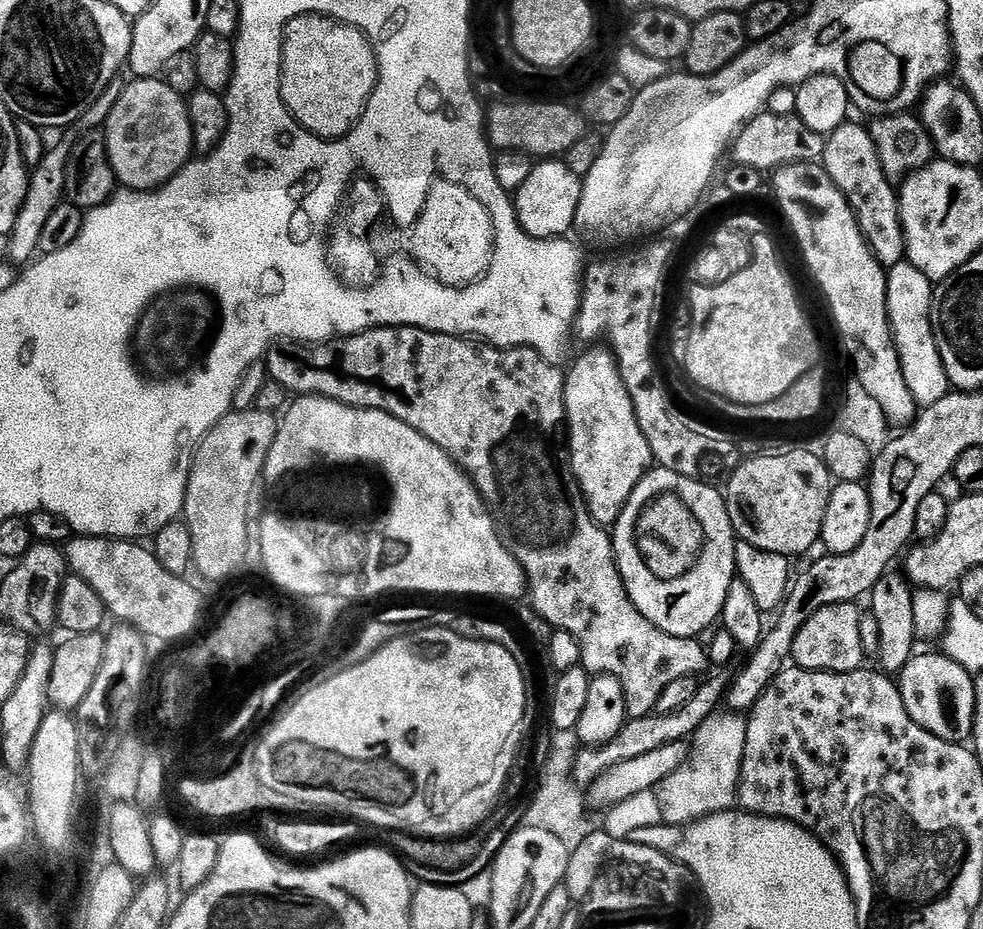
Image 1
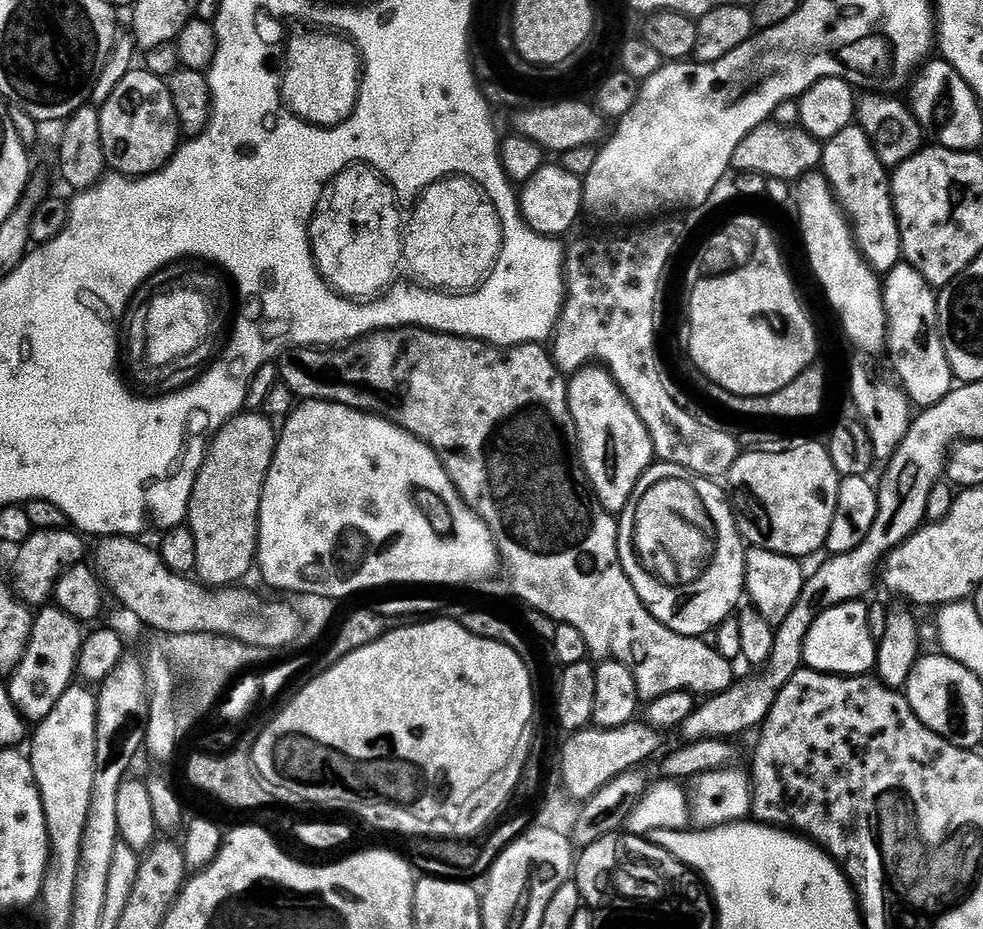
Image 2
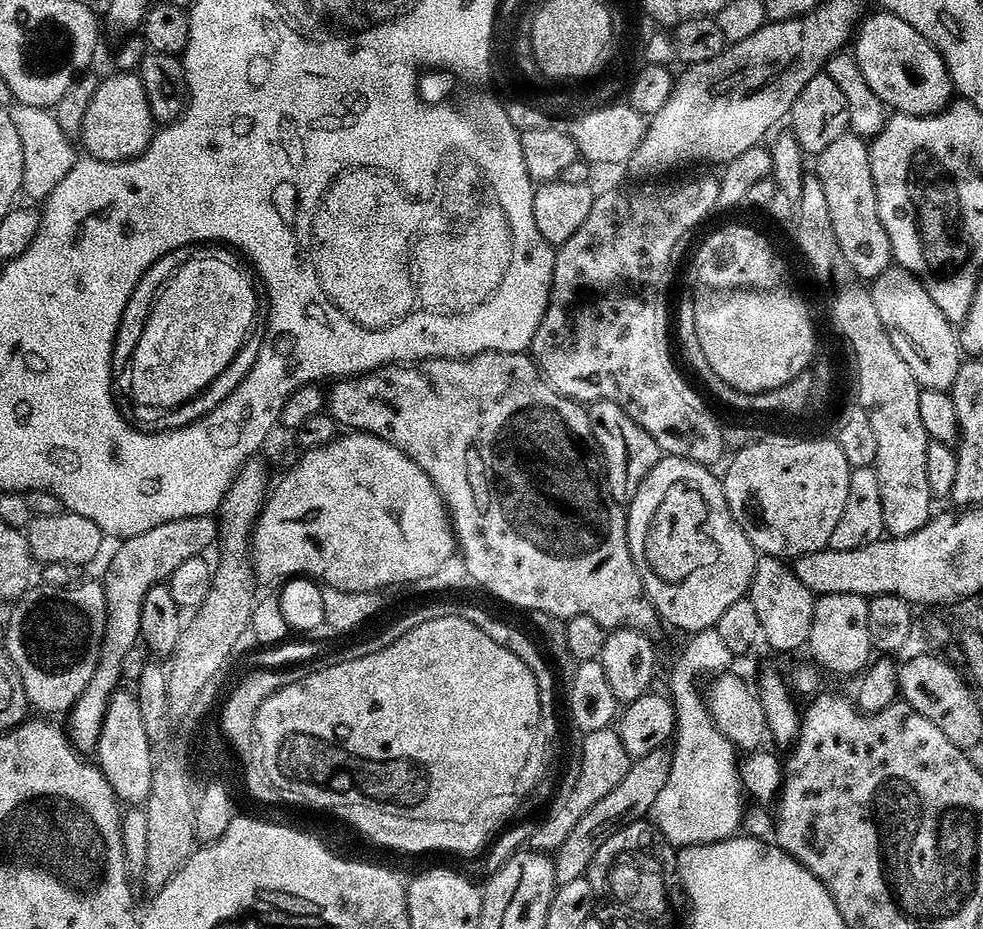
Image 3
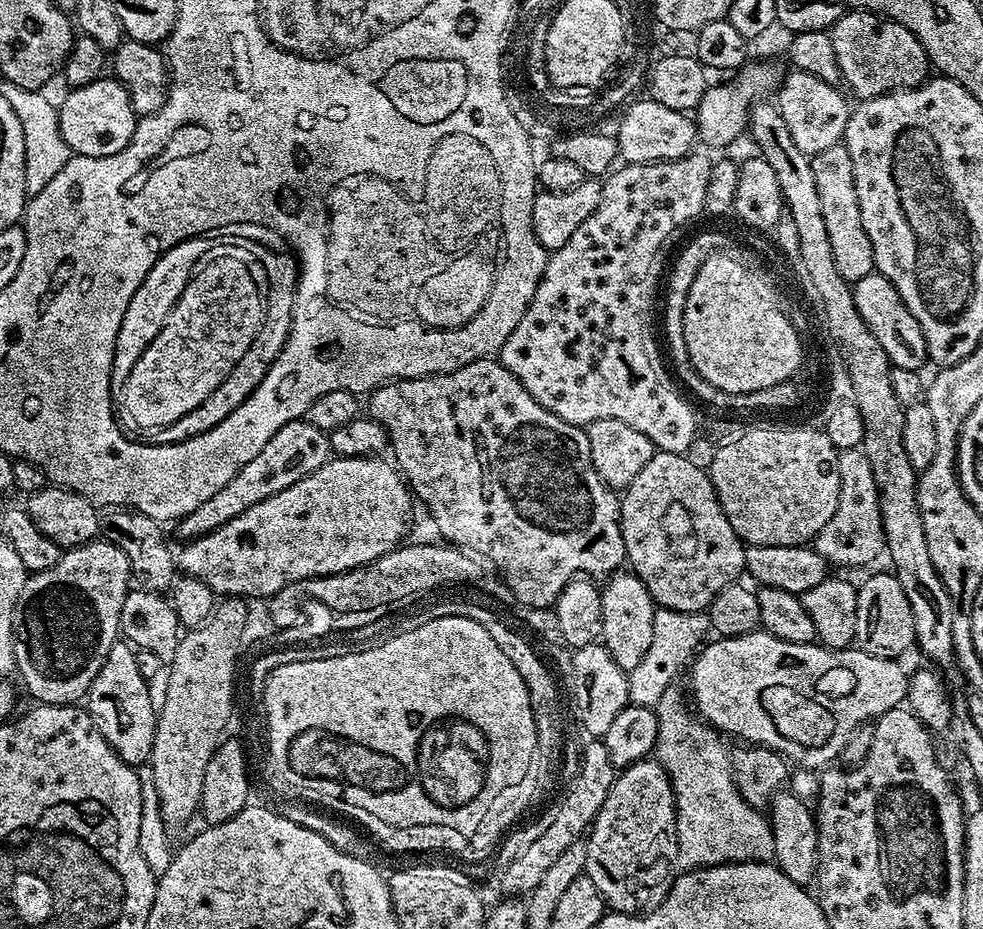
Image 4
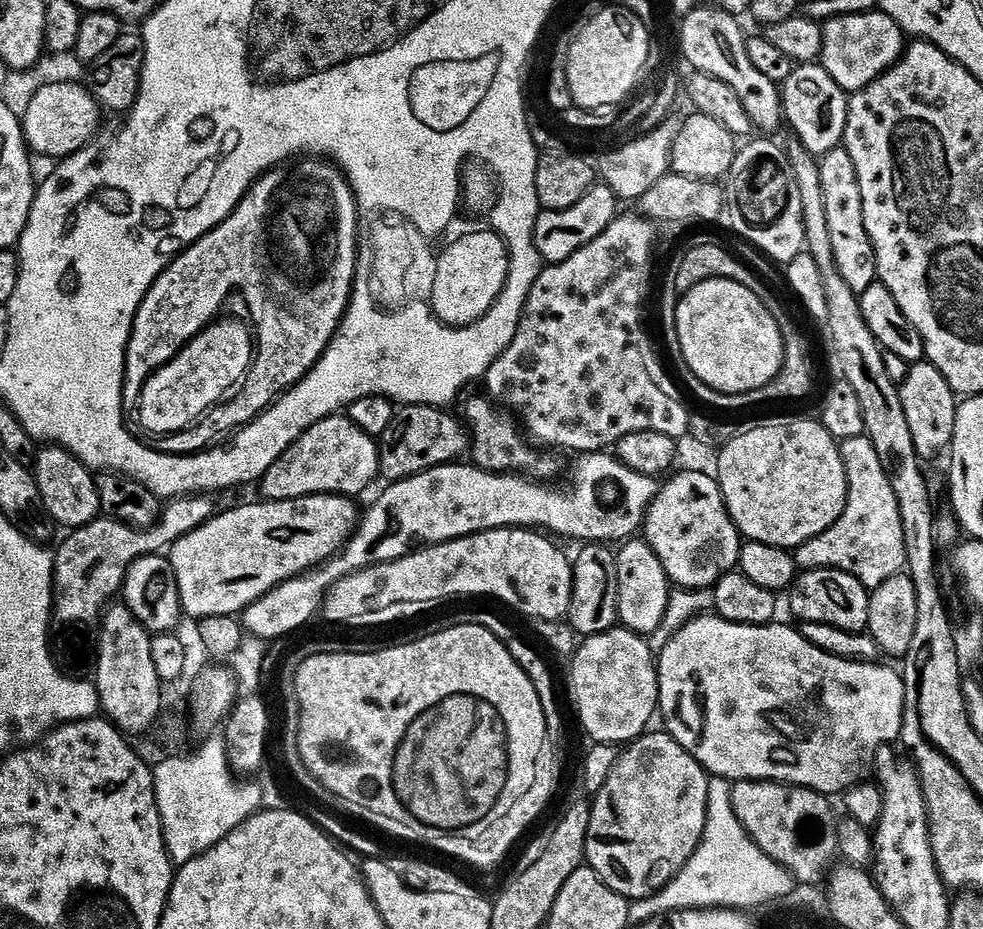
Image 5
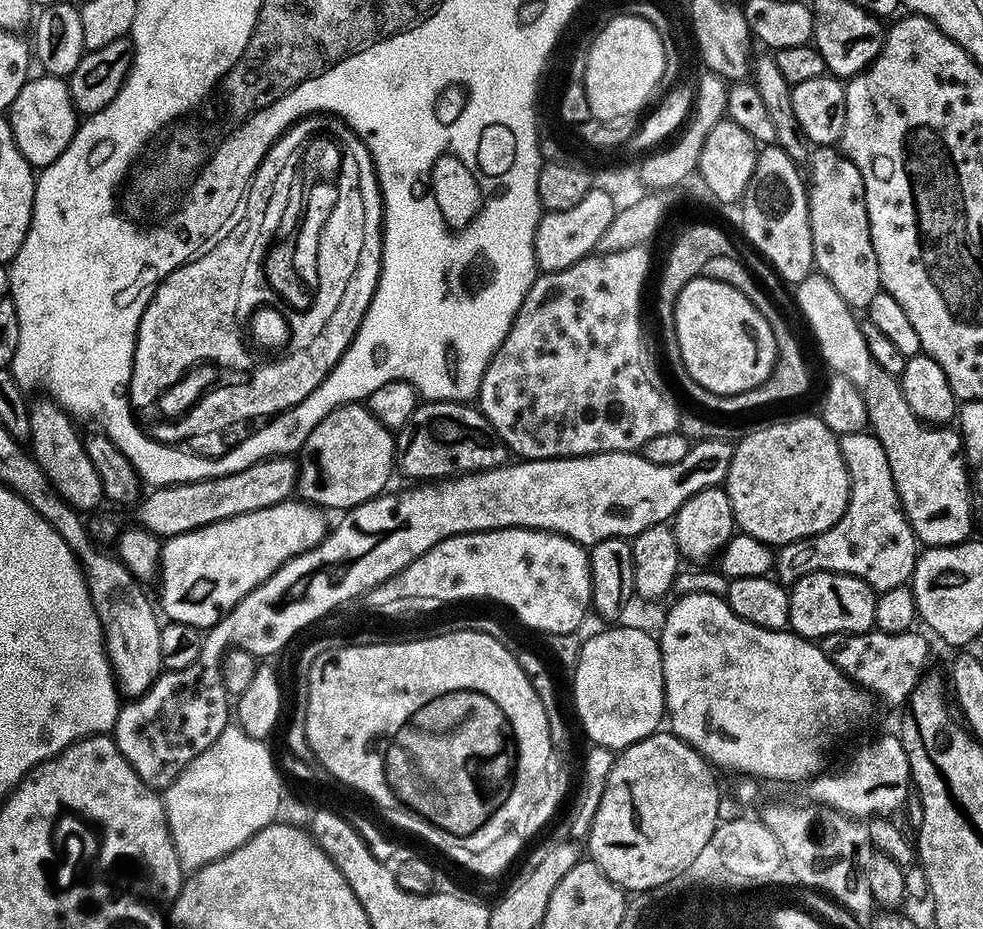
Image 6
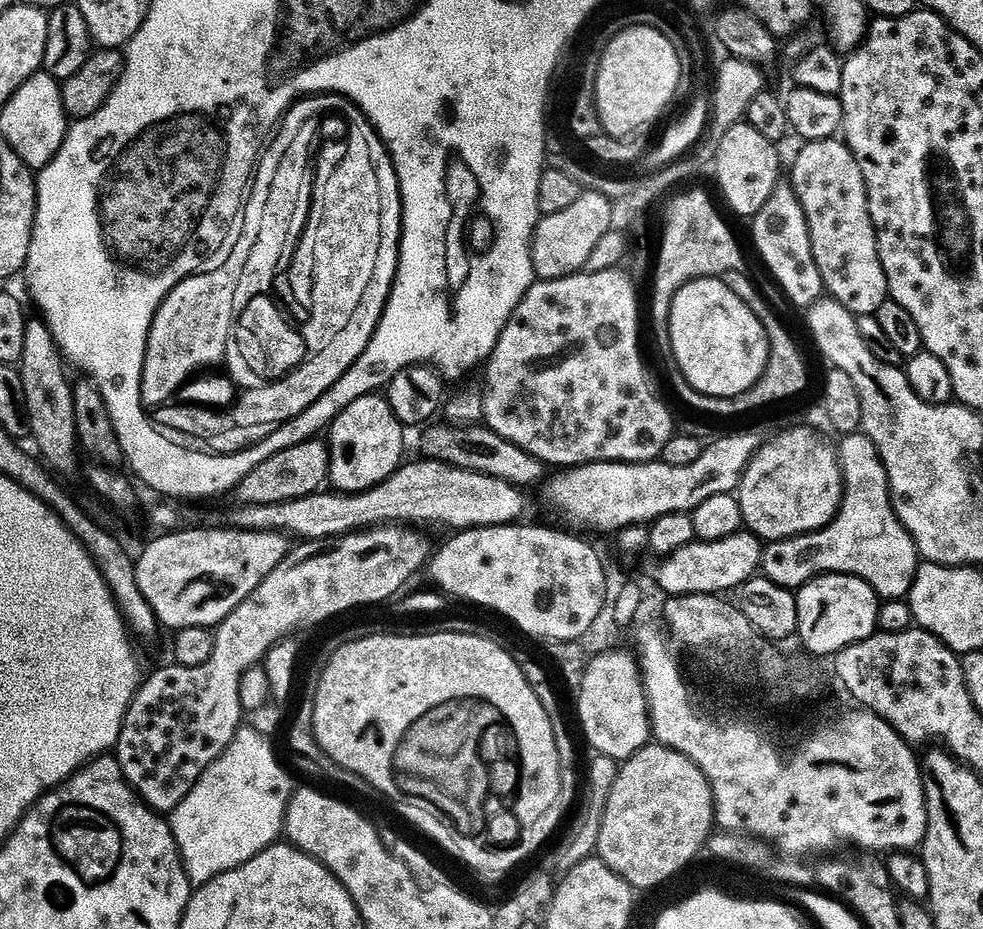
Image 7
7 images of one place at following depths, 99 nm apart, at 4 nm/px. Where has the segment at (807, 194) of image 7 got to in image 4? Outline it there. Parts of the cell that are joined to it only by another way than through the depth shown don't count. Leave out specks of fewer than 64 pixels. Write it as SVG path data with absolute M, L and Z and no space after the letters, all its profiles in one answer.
M843 143L826 150L822 154L811 157L814 170L814 182L818 182L818 198L822 198L822 214L826 218L826 230L830 230L830 246L834 246L834 258L838 262L840 280L854 286L862 278L876 272L874 246L870 242L870 234L866 234L866 226L862 226L862 210L858 206L858 190L854 182L854 162L850 162L850 154Z

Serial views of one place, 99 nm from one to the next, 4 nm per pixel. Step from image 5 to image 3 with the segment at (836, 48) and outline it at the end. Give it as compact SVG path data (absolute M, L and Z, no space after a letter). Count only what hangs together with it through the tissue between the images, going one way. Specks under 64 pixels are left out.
M883 10L878 14L859 25L860 33L858 28L854 49L856 64L874 94L892 110L903 109L900 107L904 100L920 100L918 112L921 116L934 116L947 108L954 96L954 85L940 51L929 40L922 38L914 26L902 22L902 18Z

